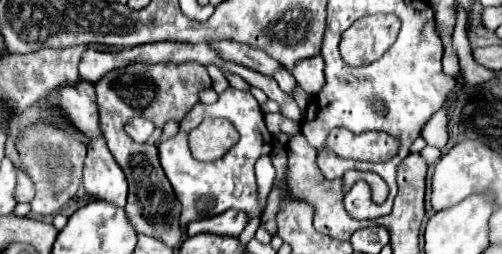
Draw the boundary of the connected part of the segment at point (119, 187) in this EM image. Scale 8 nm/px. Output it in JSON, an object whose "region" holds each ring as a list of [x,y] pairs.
{"region":[[[103,135],[89,141],[83,175],[85,175],[83,185],[89,195],[93,195],[95,199],[109,201],[117,207],[125,207],[127,179],[119,163],[115,163]]]}

